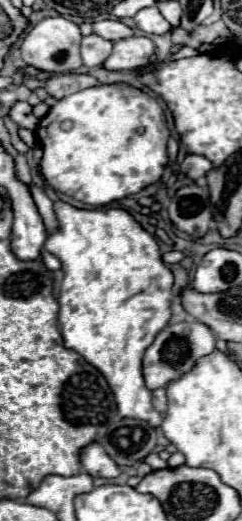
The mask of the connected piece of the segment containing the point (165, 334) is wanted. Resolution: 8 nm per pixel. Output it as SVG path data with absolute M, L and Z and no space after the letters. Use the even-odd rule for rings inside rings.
M190 319L190 321L182 321L176 325L166 325L154 339L154 343L146 349L144 355L144 381L148 389L158 389L158 387L166 387L170 385L174 379L180 379L182 375L186 375L186 371L190 371L194 367L194 363L198 363L198 359L210 355L216 351L216 335L210 327L206 327L204 323ZM186 345L190 349L190 357L186 357Z

